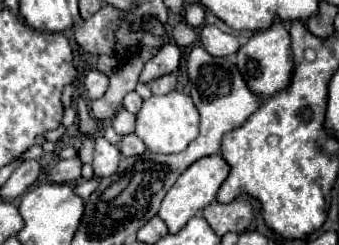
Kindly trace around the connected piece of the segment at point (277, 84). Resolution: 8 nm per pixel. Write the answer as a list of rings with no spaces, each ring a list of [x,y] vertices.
[[[275,17],[273,25],[265,31],[257,31],[239,51],[237,51],[237,67],[245,77],[247,85],[261,97],[271,97],[289,85],[293,73],[293,53],[291,53],[291,37],[283,27],[283,21]]]

